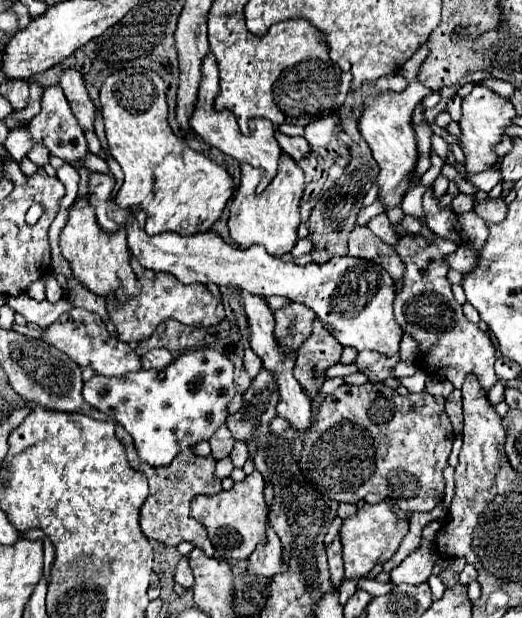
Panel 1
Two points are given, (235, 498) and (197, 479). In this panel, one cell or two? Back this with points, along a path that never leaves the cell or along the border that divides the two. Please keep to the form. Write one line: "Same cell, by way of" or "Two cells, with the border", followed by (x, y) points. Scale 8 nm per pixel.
Two cells, with the border (215, 556), (216, 550), (207, 529), (190, 515), (190, 505), (191, 500), (195, 496), (218, 494), (222, 489)

